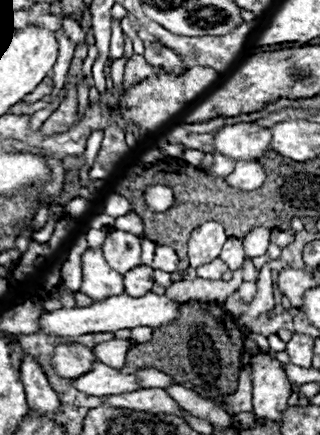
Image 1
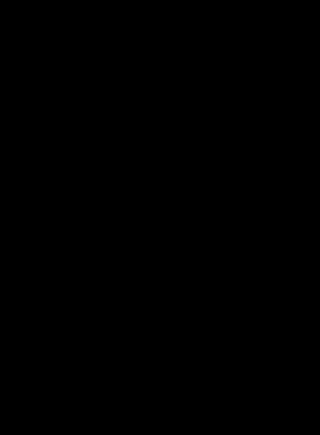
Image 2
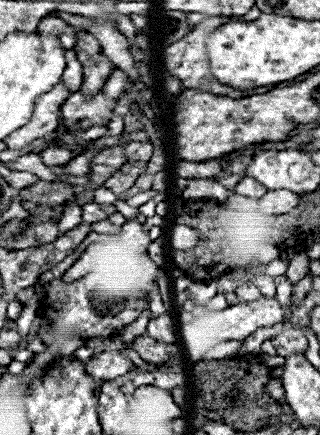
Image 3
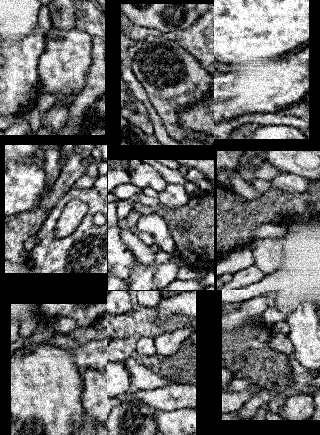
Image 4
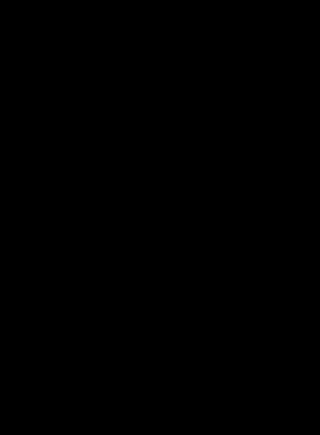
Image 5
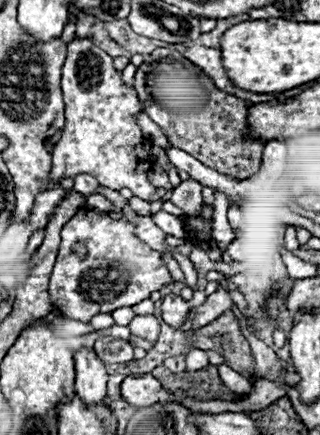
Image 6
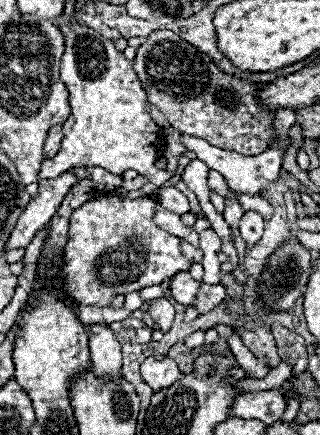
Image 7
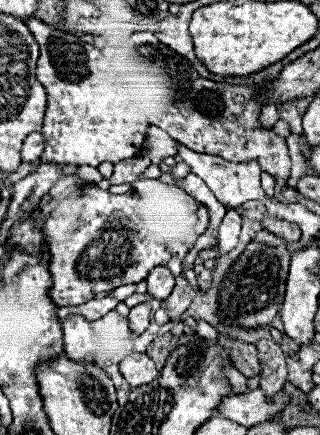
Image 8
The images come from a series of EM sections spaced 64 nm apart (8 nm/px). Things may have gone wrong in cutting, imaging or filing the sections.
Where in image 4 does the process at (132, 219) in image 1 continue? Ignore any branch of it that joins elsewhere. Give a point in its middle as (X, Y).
(165, 273)

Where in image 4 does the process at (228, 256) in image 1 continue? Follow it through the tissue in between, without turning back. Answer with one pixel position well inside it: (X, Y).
(245, 278)

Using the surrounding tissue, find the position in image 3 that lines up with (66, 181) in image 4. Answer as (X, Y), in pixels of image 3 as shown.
(87, 223)

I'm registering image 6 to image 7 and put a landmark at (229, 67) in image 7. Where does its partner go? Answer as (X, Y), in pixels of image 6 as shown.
(229, 89)

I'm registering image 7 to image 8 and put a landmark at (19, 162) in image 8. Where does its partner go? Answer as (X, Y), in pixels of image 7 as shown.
(40, 163)

